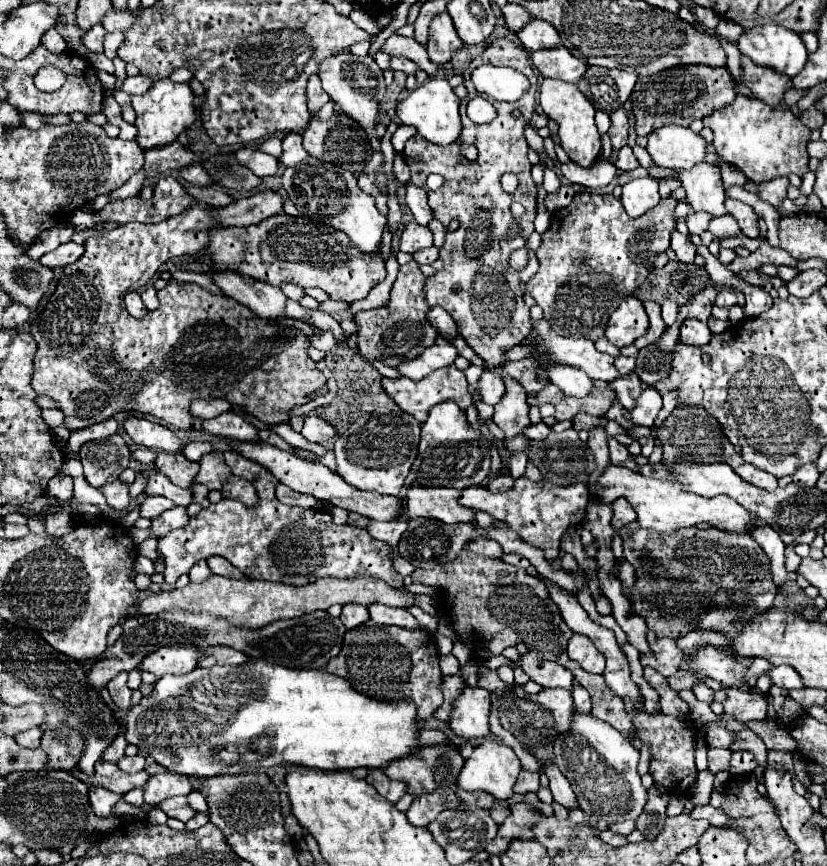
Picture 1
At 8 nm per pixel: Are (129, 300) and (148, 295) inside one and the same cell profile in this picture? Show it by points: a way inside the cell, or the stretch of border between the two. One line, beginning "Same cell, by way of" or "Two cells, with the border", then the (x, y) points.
Two cells, with the border (139, 292), (140, 297), (142, 298), (143, 306), (149, 312)

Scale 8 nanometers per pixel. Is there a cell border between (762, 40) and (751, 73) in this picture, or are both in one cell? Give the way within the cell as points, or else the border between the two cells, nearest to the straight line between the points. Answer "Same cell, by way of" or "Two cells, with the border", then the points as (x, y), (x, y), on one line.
Two cells, with the border (741, 54), (750, 56), (754, 63), (770, 67), (770, 69), (786, 75), (791, 80)

